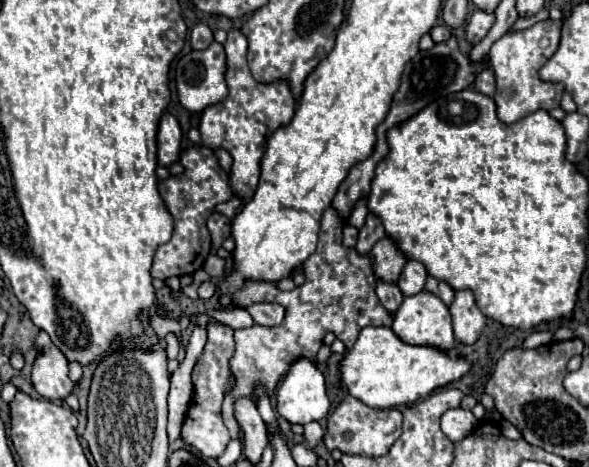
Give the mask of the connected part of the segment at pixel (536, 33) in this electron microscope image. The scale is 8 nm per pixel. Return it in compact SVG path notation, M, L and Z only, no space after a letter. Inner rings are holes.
M543 20L533 24L527 30L515 30L507 32L503 38L499 38L491 48L491 66L495 70L497 78L497 92L495 92L495 104L497 104L497 116L505 124L513 124L527 114L535 110L551 110L557 108L561 102L561 94L564 86L561 82L543 82L539 78L539 70L551 54L559 46L559 32L561 32L561 20Z

